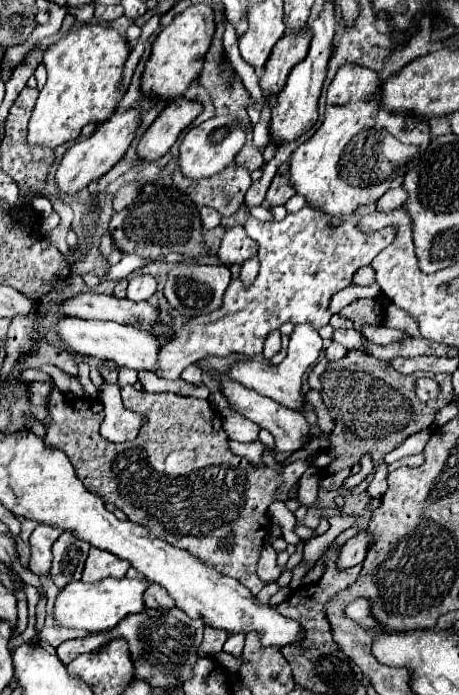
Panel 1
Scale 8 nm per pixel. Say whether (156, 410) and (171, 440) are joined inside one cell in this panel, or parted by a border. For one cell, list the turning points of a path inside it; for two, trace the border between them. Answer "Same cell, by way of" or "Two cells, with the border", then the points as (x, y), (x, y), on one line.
Same cell, by way of (167, 439)

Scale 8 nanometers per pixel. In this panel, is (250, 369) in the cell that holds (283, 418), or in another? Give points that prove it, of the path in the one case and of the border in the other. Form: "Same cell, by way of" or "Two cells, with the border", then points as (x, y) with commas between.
Two cells, with the border (225, 374), (236, 383), (241, 383), (244, 387), (264, 397), (273, 399), (275, 402), (289, 407), (291, 410), (301, 411)

